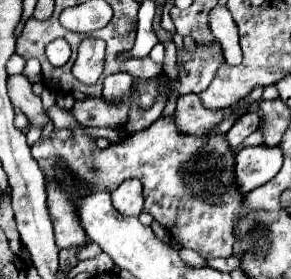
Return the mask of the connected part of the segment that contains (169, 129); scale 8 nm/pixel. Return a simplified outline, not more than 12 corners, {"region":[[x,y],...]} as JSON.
{"region":[[171,116],[105,150],[81,127],[33,144],[59,248],[85,244],[63,162],[205,260],[229,258],[245,194],[225,134]]}

